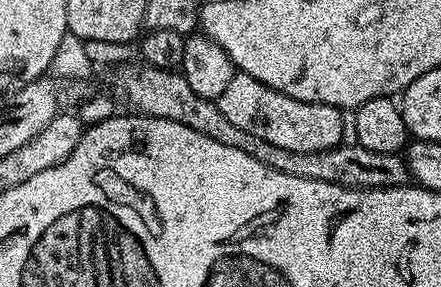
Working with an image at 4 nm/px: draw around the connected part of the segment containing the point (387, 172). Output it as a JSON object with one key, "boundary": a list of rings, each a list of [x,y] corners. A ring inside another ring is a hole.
{"boundary":[[[262,139],[256,141],[256,145],[252,145],[250,155],[258,159],[258,163],[266,163],[266,167],[274,167],[274,171],[282,171],[282,175],[298,175],[298,179],[318,179],[318,183],[334,183],[338,187],[347,189],[389,189],[407,185],[410,181],[410,174],[403,156],[366,151],[366,147],[355,143],[341,143],[326,151],[286,151],[286,147],[274,147],[274,143],[266,143],[266,139]]]}

